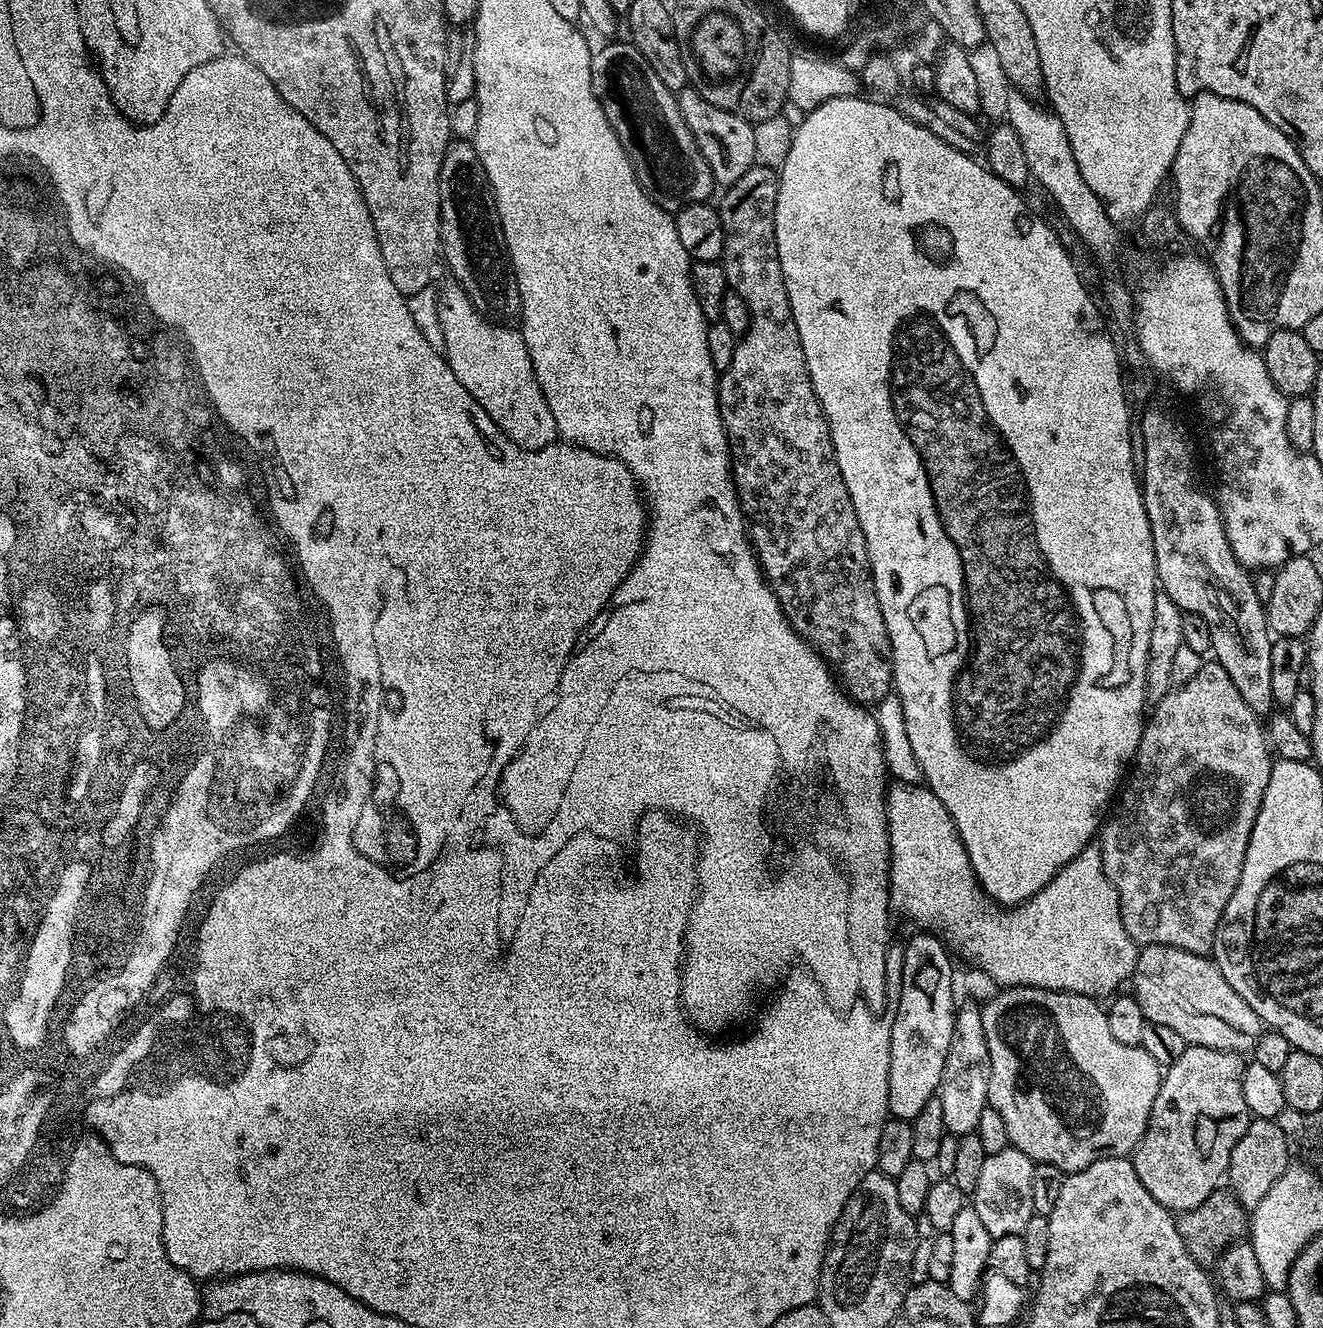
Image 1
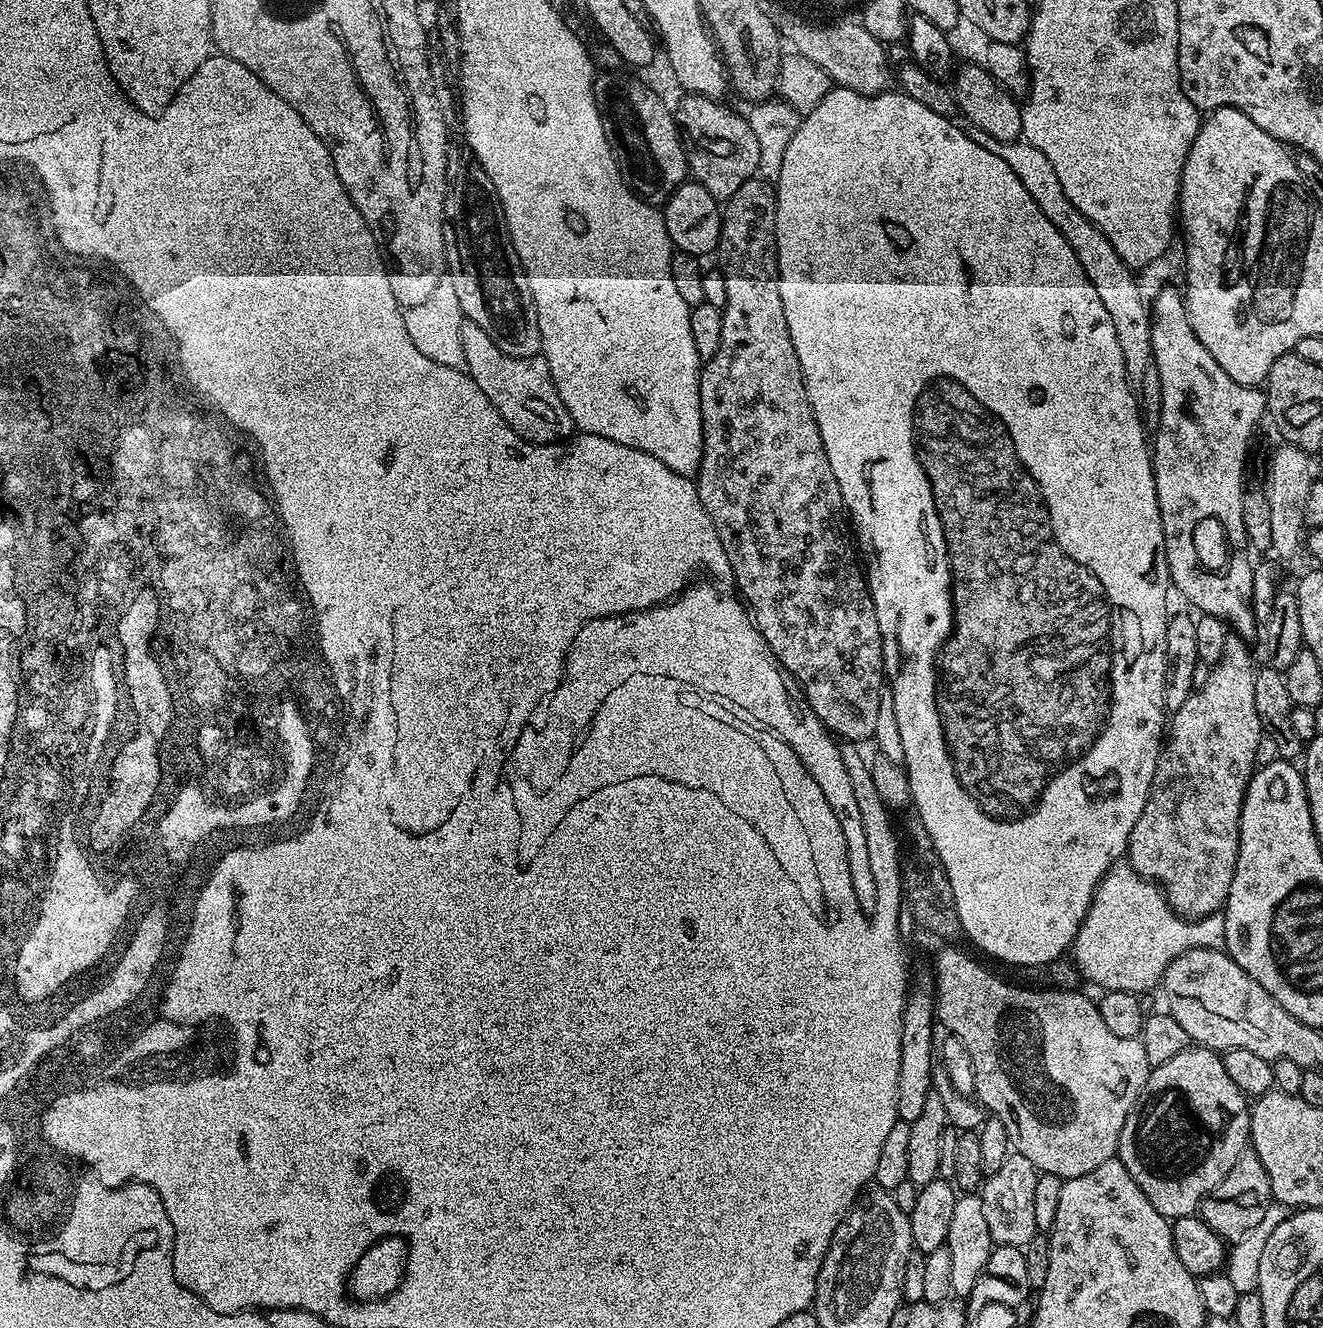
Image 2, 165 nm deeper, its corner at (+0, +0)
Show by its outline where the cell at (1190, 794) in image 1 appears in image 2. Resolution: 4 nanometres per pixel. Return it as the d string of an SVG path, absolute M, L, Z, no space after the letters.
M1232 634L1229 635L1226 642L1224 657L1211 665L1208 677L1203 677L1202 683L1193 691L1190 698L1182 705L1182 710L1171 713L1170 723L1166 728L1166 739L1163 741L1158 766L1154 770L1154 778L1150 786L1150 794L1146 806L1142 810L1142 818L1134 822L1134 830L1128 839L1128 850L1126 859L1132 865L1134 870L1138 870L1140 876L1144 876L1153 884L1160 885L1164 897L1168 899L1168 905L1172 907L1173 912L1178 916L1183 916L1186 920L1201 920L1204 916L1211 916L1219 913L1224 905L1228 903L1230 894L1230 882L1234 882L1234 870L1238 862L1238 850L1240 849L1240 815L1242 814L1242 802L1246 790L1252 782L1252 774L1258 767L1256 755L1260 752L1260 736L1262 740L1262 729L1258 710L1254 710L1254 682L1256 681L1256 672L1252 668L1252 660L1248 657L1248 648L1241 637Z

